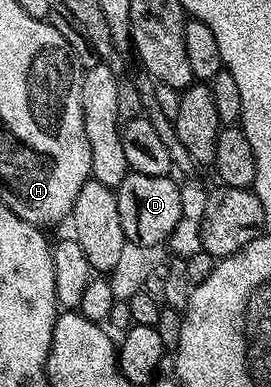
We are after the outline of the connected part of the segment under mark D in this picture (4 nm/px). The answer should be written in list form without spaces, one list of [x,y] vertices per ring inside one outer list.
[[[129,170],[122,185],[115,188],[118,201],[118,216],[121,221],[118,230],[132,243],[140,247],[156,247],[159,243],[167,244],[174,233],[175,226],[182,217],[181,184],[175,183],[167,174],[162,176],[146,176]]]

